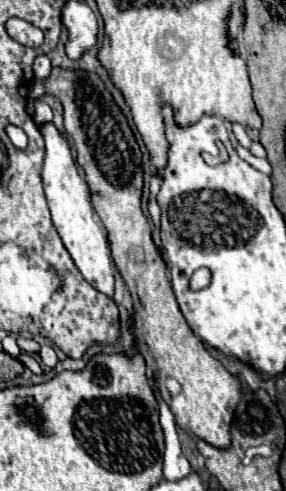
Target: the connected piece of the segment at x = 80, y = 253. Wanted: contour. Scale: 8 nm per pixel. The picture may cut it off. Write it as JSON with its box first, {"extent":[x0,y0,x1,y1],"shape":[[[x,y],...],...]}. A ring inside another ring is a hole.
{"extent":[39,123,113,297],"shape":[[[43,123],[39,127],[43,141],[45,141],[45,161],[43,161],[43,187],[49,203],[49,211],[53,217],[53,225],[61,235],[65,249],[69,251],[71,259],[75,261],[77,269],[97,291],[113,297],[113,261],[107,237],[103,233],[101,223],[95,217],[91,205],[91,193],[85,179],[79,175],[77,165],[73,161],[71,149],[67,141],[61,137],[53,123]]]}

